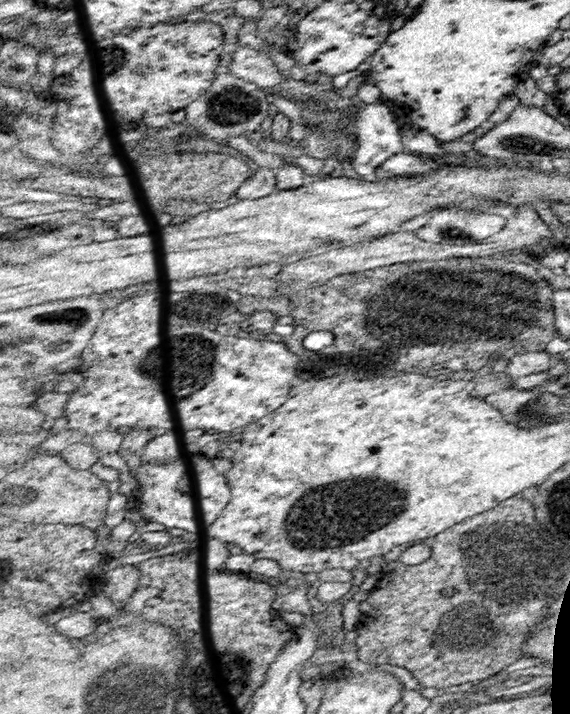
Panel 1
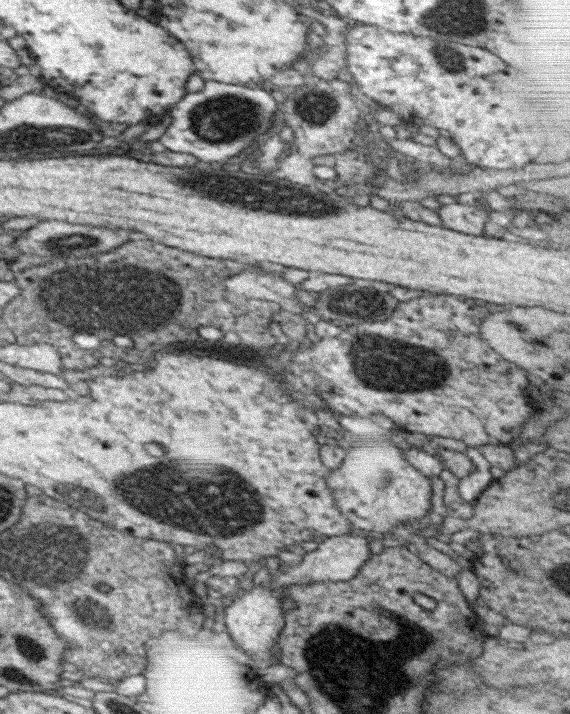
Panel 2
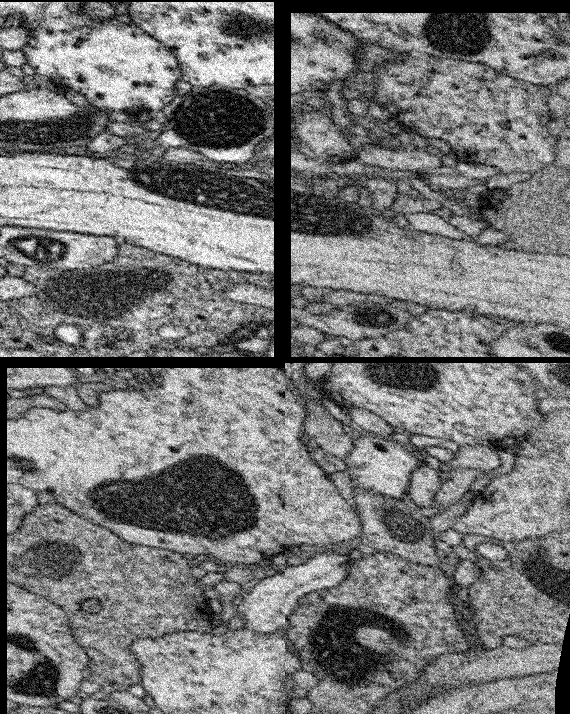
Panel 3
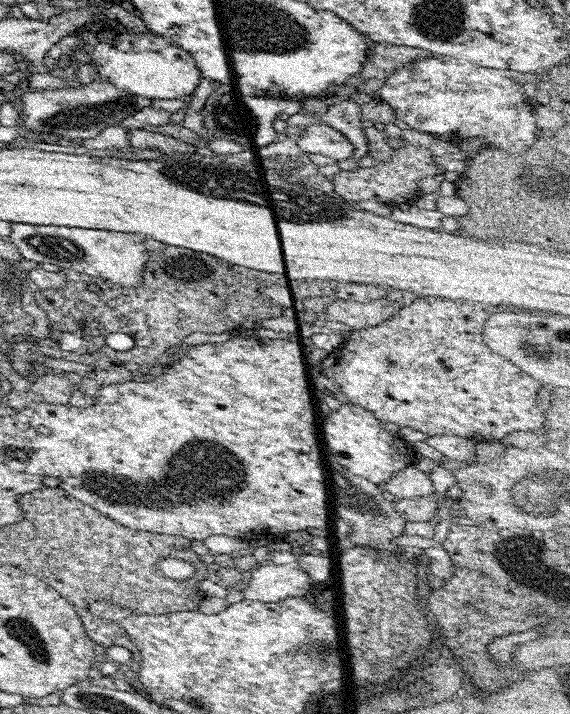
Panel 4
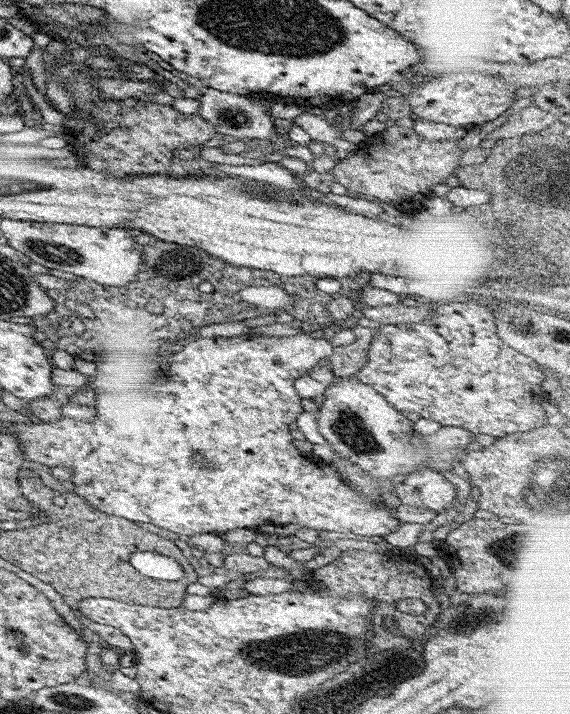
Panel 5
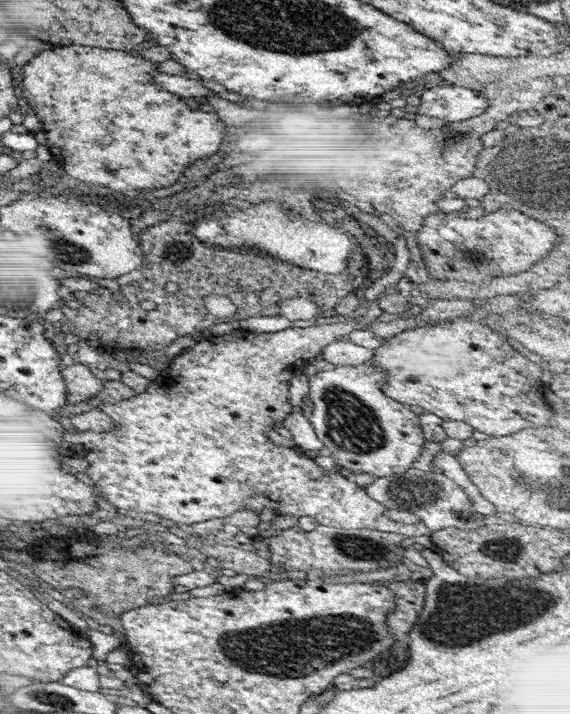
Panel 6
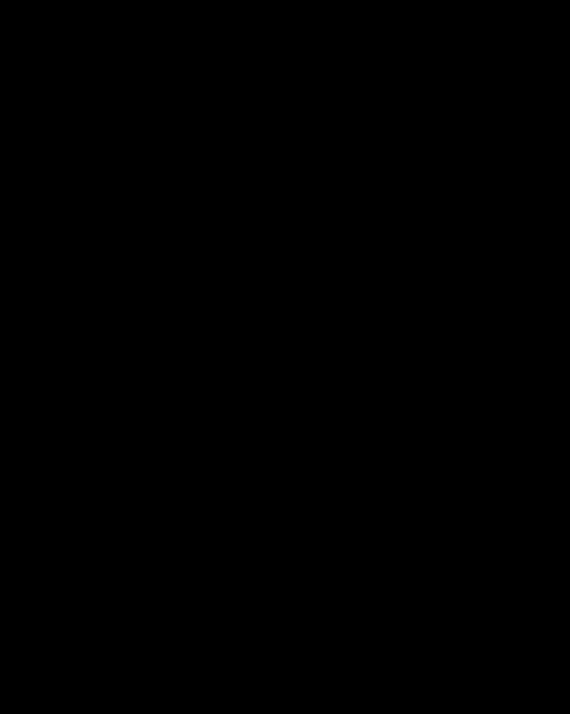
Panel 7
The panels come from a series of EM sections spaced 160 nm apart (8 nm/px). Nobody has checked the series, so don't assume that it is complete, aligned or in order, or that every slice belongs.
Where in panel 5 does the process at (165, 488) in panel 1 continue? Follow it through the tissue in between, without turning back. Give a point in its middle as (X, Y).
(355, 422)

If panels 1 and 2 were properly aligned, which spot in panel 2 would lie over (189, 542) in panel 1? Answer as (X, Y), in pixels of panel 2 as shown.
(398, 547)

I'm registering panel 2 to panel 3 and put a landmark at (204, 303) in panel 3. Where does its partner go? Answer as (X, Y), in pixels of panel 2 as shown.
(216, 301)

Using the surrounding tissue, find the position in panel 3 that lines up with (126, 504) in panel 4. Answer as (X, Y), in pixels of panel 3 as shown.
(127, 515)

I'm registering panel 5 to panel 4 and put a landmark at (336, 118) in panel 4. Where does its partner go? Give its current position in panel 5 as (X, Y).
(350, 115)

